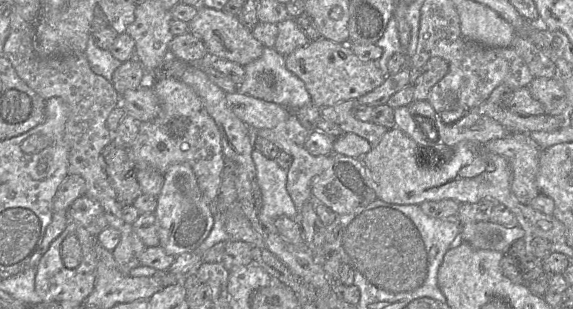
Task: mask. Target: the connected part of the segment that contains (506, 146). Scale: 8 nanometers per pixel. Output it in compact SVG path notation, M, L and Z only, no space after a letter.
M509 133L484 147L507 159L511 167L511 191L520 203L529 205L540 194L536 184L540 146L528 134Z

